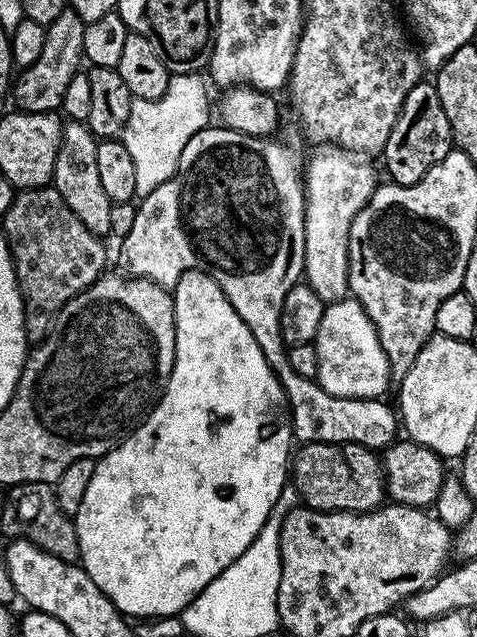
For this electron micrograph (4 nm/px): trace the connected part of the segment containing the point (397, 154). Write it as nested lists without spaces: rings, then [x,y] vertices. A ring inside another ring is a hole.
[[[419,80],[404,96],[400,116],[388,136],[384,151],[386,170],[390,173],[389,181],[395,186],[411,186],[429,172],[454,146],[454,137],[444,116],[444,107],[440,105],[440,92],[433,81]]]

